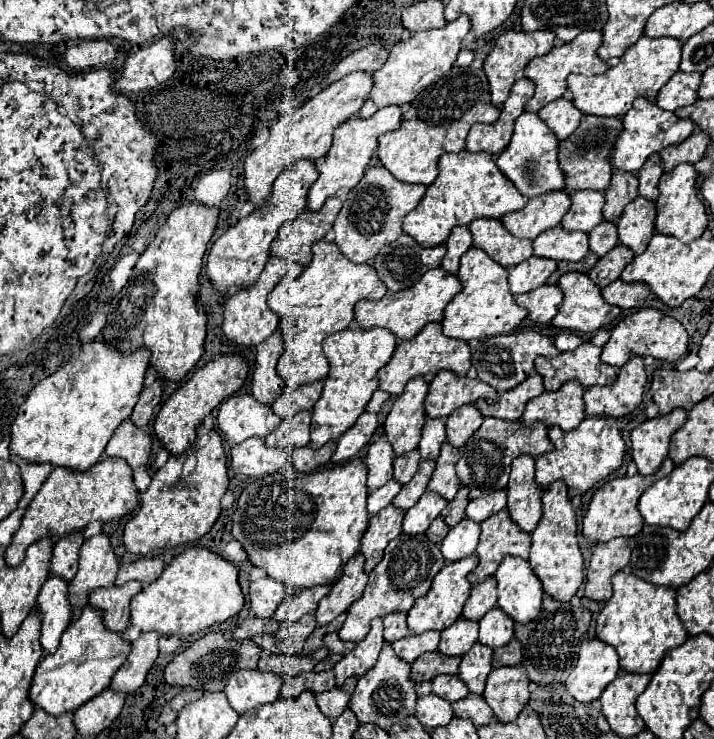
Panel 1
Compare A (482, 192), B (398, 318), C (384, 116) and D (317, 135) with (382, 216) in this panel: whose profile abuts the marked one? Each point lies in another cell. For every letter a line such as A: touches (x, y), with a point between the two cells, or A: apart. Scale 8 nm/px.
A: touches (412, 209)
B: apart
C: touches (360, 179)
D: apart

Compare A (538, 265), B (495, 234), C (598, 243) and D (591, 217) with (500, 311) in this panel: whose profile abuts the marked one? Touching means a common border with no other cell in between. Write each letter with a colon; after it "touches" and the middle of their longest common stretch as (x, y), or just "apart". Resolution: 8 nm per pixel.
A: touches (508, 284)
B: touches (490, 256)
C: apart
D: apart

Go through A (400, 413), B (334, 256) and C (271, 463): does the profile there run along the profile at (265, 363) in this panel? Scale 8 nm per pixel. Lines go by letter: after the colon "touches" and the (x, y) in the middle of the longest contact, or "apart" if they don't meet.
A: apart
B: touches (280, 356)
C: apart

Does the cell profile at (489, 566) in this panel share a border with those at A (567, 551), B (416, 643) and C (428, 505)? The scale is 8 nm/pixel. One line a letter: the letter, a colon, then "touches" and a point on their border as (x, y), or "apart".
A: touches (530, 546)
B: apart
C: apart

